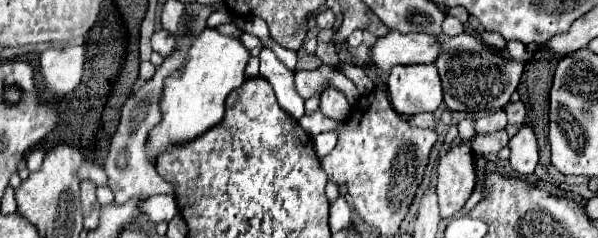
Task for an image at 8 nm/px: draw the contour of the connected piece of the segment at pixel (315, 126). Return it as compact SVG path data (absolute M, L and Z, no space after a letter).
M317 109L311 114L304 114L298 122L311 135L325 132L325 130L333 130L333 120L325 117L320 109Z

